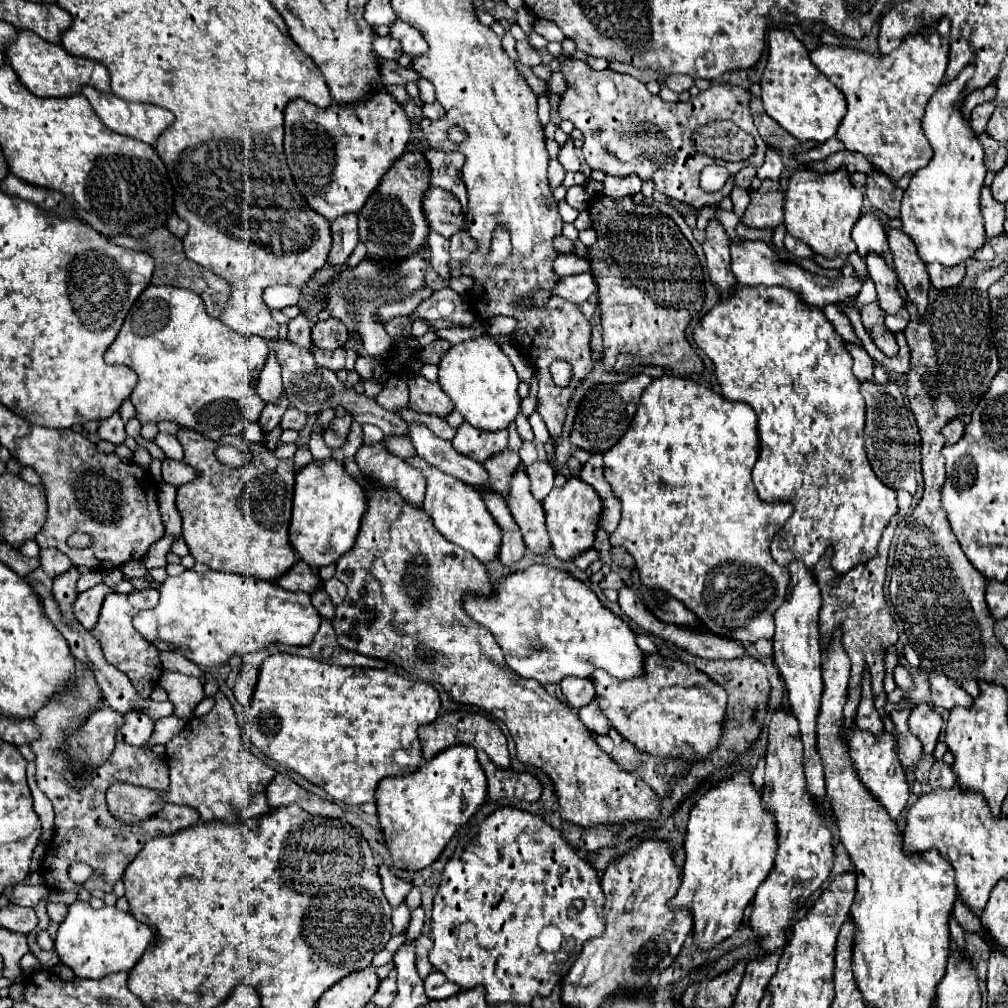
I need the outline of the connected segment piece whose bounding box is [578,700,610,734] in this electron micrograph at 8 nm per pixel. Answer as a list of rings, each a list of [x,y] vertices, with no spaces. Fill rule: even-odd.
[[[592,700],[588,706],[580,708],[578,716],[580,716],[580,720],[582,720],[592,732],[596,732],[596,734],[608,734],[610,722],[608,722],[608,718],[604,718],[604,714],[600,712],[596,700]]]

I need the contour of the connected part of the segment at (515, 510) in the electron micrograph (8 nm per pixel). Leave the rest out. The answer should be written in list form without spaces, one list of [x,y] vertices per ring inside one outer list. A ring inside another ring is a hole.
[[[520,466],[512,478],[508,508],[530,552],[534,552],[536,556],[546,556],[550,550],[550,538],[546,532],[546,522],[544,522],[544,508],[530,494],[528,476],[524,474],[524,466]]]

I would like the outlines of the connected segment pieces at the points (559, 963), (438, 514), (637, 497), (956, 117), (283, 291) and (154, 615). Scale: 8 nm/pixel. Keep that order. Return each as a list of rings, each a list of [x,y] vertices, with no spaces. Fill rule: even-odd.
[[[498,808],[492,816],[488,816],[482,824],[478,834],[464,844],[458,844],[450,862],[444,868],[442,874],[442,882],[438,888],[438,894],[434,898],[434,910],[432,910],[432,950],[428,954],[430,964],[434,966],[434,970],[442,972],[450,982],[458,984],[460,988],[474,988],[474,986],[484,986],[486,990],[486,1002],[490,1006],[496,1004],[530,1004],[534,996],[550,996],[550,992],[554,990],[556,982],[560,982],[564,978],[564,974],[568,974],[568,970],[572,968],[574,960],[578,958],[578,954],[582,952],[582,946],[586,940],[590,938],[598,938],[604,932],[604,914],[602,914],[602,906],[604,906],[604,892],[600,888],[598,882],[598,874],[596,870],[586,862],[580,860],[576,856],[576,850],[572,846],[568,846],[568,842],[564,842],[564,838],[560,838],[558,830],[552,830],[552,826],[548,826],[546,822],[542,822],[538,816],[516,810],[516,808]],[[544,926],[556,926],[560,928],[564,942],[562,948],[554,954],[548,954],[544,950],[540,950],[538,946],[538,934],[542,932]]]
[[[420,456],[410,458],[408,464],[418,468],[420,472],[424,472],[424,476],[428,480],[428,492],[424,496],[422,508],[434,520],[434,526],[440,530],[440,534],[444,534],[444,538],[462,546],[464,550],[472,552],[482,564],[496,560],[500,554],[502,532],[500,532],[500,526],[490,516],[490,512],[486,510],[482,496],[476,494],[476,490],[468,490],[468,486],[464,486],[458,478],[452,478],[450,474],[436,470],[432,464],[424,462]]]
[[[664,374],[662,378],[654,380],[652,386],[648,386],[648,390],[644,390],[644,398],[640,400],[640,410],[636,412],[636,418],[632,420],[628,434],[624,434],[624,438],[620,438],[620,442],[604,454],[604,476],[608,478],[612,492],[616,494],[616,498],[622,504],[622,516],[620,516],[618,528],[610,534],[610,544],[622,546],[634,556],[642,586],[646,586],[648,590],[654,590],[652,596],[658,602],[664,602],[668,598],[680,600],[688,610],[692,610],[698,616],[702,626],[706,630],[710,630],[712,634],[718,634],[722,638],[730,638],[736,642],[750,642],[750,644],[760,640],[760,638],[772,638],[774,636],[774,612],[784,602],[786,588],[790,582],[788,568],[776,566],[776,562],[772,560],[770,542],[772,542],[774,534],[784,526],[788,516],[792,514],[792,506],[784,504],[784,502],[782,504],[768,504],[768,502],[762,502],[758,498],[758,494],[752,486],[752,480],[750,480],[750,472],[752,472],[752,466],[758,458],[758,452],[760,452],[758,418],[748,404],[728,402],[726,398],[718,396],[710,388],[700,386],[688,378],[676,378],[672,374]]]
[[[966,66],[958,78],[942,84],[932,96],[922,120],[922,130],[934,148],[934,158],[926,168],[914,174],[902,198],[902,232],[912,238],[924,264],[962,264],[970,260],[986,242],[980,216],[980,190],[986,176],[984,150],[970,124],[962,120],[958,106],[964,98],[962,90],[972,74],[974,66]]]
[[[268,286],[264,290],[264,302],[268,308],[286,308],[292,304],[298,304],[302,298],[302,290],[300,288],[292,288],[292,286]]]
[[[184,570],[162,582],[158,606],[136,614],[132,624],[144,640],[168,642],[190,662],[212,668],[228,664],[234,654],[248,656],[274,644],[308,646],[320,628],[320,616],[308,594],[280,590],[276,582],[248,580],[214,570],[206,574]]]

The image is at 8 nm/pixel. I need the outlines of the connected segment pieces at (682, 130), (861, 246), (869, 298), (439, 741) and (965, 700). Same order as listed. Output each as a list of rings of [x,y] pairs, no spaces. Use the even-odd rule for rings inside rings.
[[[558,58],[560,62],[560,70],[564,74],[566,80],[566,92],[560,96],[560,104],[558,104],[558,114],[562,120],[570,120],[580,132],[582,132],[582,154],[586,164],[592,170],[602,170],[610,176],[630,176],[636,174],[642,182],[650,180],[654,182],[654,188],[662,194],[666,194],[670,200],[674,202],[682,202],[694,208],[704,208],[704,206],[714,206],[718,204],[722,198],[730,196],[732,188],[734,188],[734,174],[740,172],[744,166],[756,166],[760,168],[764,162],[764,154],[766,154],[766,142],[760,138],[754,122],[752,122],[752,114],[750,114],[750,92],[734,86],[734,84],[712,84],[712,88],[700,92],[698,96],[692,96],[688,102],[664,102],[660,96],[654,96],[648,92],[646,84],[642,84],[640,80],[628,76],[628,74],[618,74],[610,68],[596,72],[592,70],[586,62],[582,60],[574,60],[574,58]],[[712,120],[732,120],[736,126],[740,126],[746,132],[752,132],[752,136],[756,138],[756,154],[748,160],[748,162],[724,162],[724,166],[730,172],[728,182],[724,184],[722,190],[718,192],[706,192],[700,188],[700,172],[704,166],[714,164],[714,158],[708,158],[700,152],[694,150],[694,146],[690,144],[690,136],[692,132]]]
[[[872,212],[862,214],[852,230],[852,240],[858,246],[858,254],[864,258],[868,252],[878,252],[888,264],[892,264],[892,254],[886,240],[886,226]]]
[[[868,274],[866,277],[866,280],[862,281],[862,289],[860,290],[860,293],[858,297],[855,300],[854,305],[852,308],[860,309],[864,305],[867,305],[877,299],[877,292],[875,288],[875,284]]]
[[[442,710],[440,718],[436,718],[436,722],[430,722],[428,726],[420,726],[418,738],[420,738],[420,744],[422,744],[424,760],[432,760],[436,754],[440,754],[442,750],[446,750],[450,746],[466,744],[466,746],[472,746],[476,750],[484,750],[498,768],[502,768],[502,770],[510,768],[510,758],[508,758],[508,748],[506,748],[506,736],[502,734],[502,730],[492,720],[488,720],[482,714],[462,712],[462,710],[456,710],[456,712]]]
[[[930,674],[930,690],[932,690],[932,702],[936,708],[952,710],[956,706],[972,708],[972,696],[964,692],[962,686],[956,686],[956,682],[950,682],[950,678],[944,678],[944,674]]]

